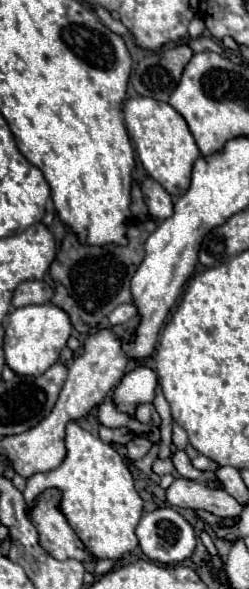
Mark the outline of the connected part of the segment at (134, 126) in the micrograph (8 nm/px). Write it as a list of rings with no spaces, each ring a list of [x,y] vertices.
[[[149,97],[129,99],[123,107],[123,115],[125,115],[125,125],[129,131],[129,137],[135,143],[137,155],[139,155],[145,171],[155,181],[159,181],[159,185],[169,195],[173,195],[173,197],[183,195],[189,189],[193,163],[201,155],[185,119],[169,103],[161,103],[157,99],[149,99]]]

